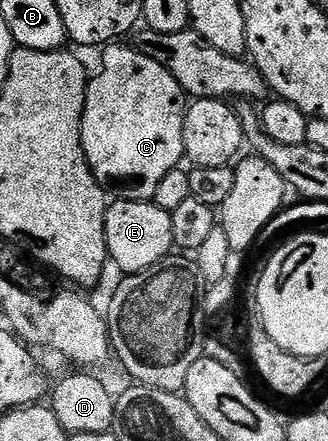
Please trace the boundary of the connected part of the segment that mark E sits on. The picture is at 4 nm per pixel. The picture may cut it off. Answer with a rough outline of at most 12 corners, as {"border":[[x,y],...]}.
{"border":[[113,199],[104,219],[121,273],[152,268],[173,251],[172,213]]}

